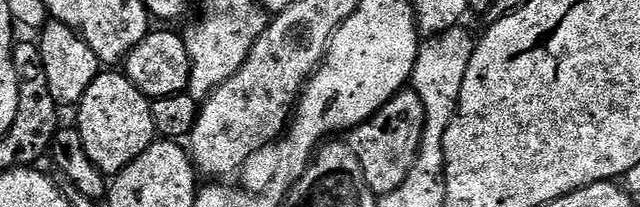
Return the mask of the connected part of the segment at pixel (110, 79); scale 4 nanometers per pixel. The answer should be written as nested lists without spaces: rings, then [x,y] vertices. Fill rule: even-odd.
[[[101,71],[94,82],[90,82],[86,94],[82,94],[78,111],[74,124],[82,134],[82,146],[86,146],[90,162],[94,162],[105,177],[115,177],[157,139],[150,101],[128,81],[123,71]]]

